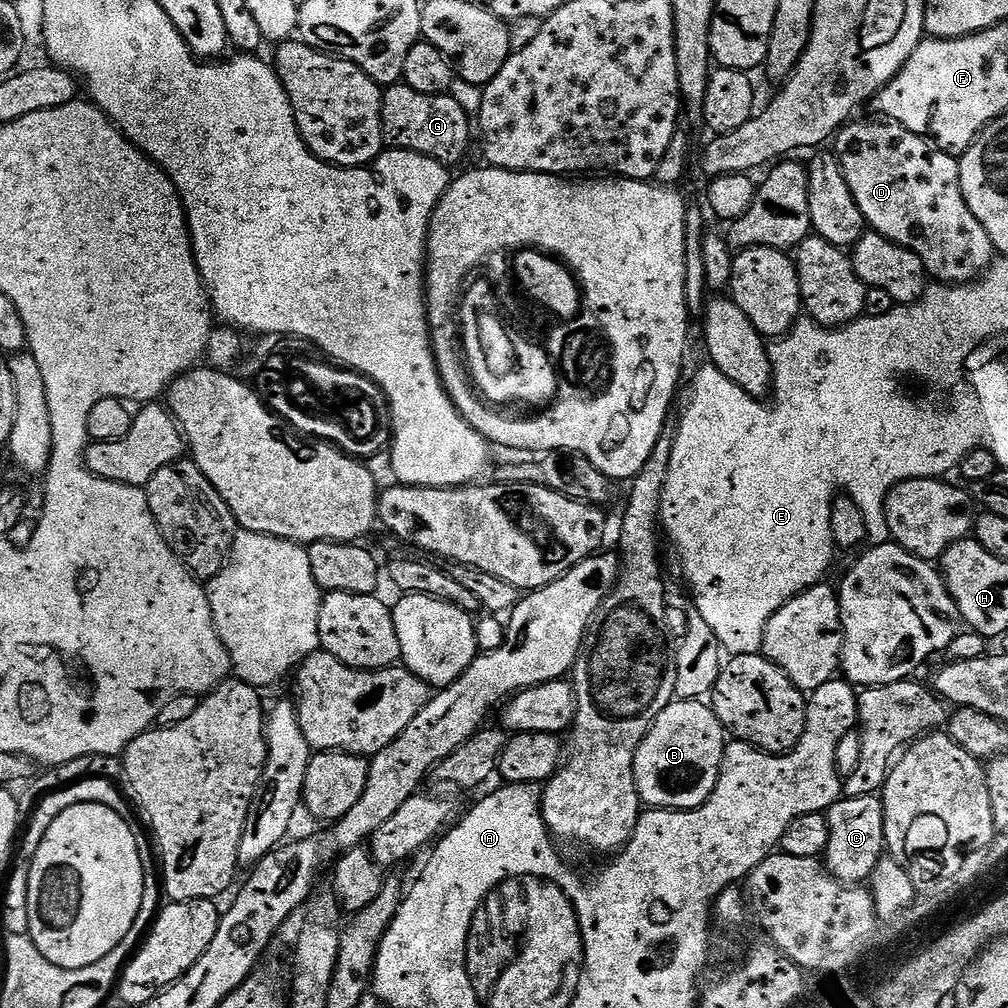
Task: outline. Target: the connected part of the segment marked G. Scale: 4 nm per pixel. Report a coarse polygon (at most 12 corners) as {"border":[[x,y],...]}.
{"border":[[385,87],[385,145],[453,166],[468,152],[470,113],[451,94]]}

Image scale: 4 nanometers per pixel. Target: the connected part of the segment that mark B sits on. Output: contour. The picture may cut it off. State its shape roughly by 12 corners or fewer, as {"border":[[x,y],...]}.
{"border":[[673,699],[644,735],[649,809],[702,806],[726,733],[704,700]]}

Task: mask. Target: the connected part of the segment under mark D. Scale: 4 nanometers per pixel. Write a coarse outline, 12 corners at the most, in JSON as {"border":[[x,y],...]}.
{"border":[[901,124],[834,151],[871,231],[941,284],[994,258],[957,157]]}

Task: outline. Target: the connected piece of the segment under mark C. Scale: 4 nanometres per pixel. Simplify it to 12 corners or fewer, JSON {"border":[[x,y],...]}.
{"border":[[883,799],[828,807],[832,877],[863,885],[886,852]]}

